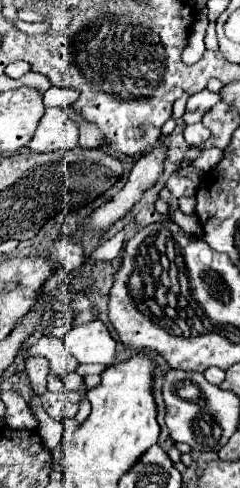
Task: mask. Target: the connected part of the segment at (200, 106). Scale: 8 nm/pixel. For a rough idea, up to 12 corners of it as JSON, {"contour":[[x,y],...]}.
{"contour":[[207,88],[193,94],[183,116],[187,124],[197,124],[219,94]]}

